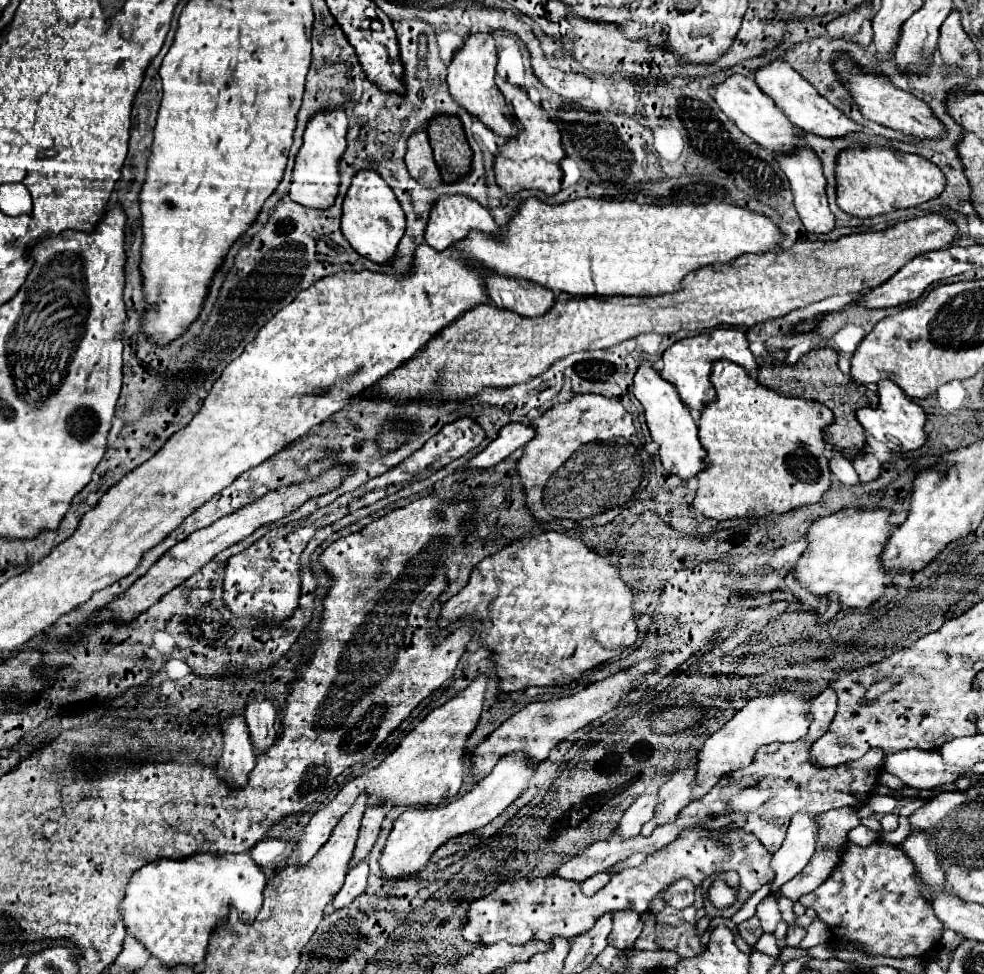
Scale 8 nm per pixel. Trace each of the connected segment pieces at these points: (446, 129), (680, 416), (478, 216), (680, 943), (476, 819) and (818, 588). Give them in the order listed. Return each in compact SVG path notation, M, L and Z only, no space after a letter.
M450 115L436 117L428 125L428 137L444 181L454 183L462 179L466 173L470 173L472 149L466 141L458 117L450 117Z
M644 361L634 377L634 395L644 407L646 423L652 439L660 445L658 453L660 453L662 467L668 473L678 475L682 479L696 477L704 469L704 455L706 455L704 447L698 441L698 429L692 421L688 407L680 401L676 389L668 381L664 381L658 371L650 367L650 361Z
M440 197L432 207L426 227L426 243L436 251L454 247L456 241L466 239L468 231L484 231L486 235L500 235L500 227L494 223L488 209L480 203L462 197Z
M666 907L658 913L656 921L656 939L660 943L660 949L676 951L680 957L696 957L704 951L700 937L696 935L694 907L688 907L684 911Z
M512 753L498 761L494 771L484 777L480 783L474 785L472 791L468 791L464 797L458 797L456 801L444 805L444 807L416 807L404 811L390 831L390 837L386 841L386 847L380 855L380 869L386 879L406 879L416 873L420 873L430 855L450 841L452 837L476 831L480 827L486 827L492 819L496 819L514 799L522 795L522 791L528 787L528 781L532 779L536 771L536 765L530 765L526 755Z
M842 509L822 517L806 531L808 547L794 567L796 581L816 597L836 595L842 609L866 609L886 589L888 573L880 567L880 553L892 535L886 509Z

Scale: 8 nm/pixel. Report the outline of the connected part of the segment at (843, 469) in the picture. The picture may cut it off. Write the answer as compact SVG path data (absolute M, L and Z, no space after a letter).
M834 453L832 461L830 461L830 469L832 469L834 477L844 485L858 485L860 483L860 479L852 467L852 461L842 457L842 453Z

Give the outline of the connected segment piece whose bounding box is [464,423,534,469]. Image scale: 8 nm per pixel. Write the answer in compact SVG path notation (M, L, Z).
M508 423L498 437L476 457L472 457L464 467L466 469L490 469L510 457L516 449L524 447L534 435L534 429L524 423Z

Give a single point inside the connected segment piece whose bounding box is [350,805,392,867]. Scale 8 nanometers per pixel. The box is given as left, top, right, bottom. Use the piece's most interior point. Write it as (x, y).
(372, 819)

